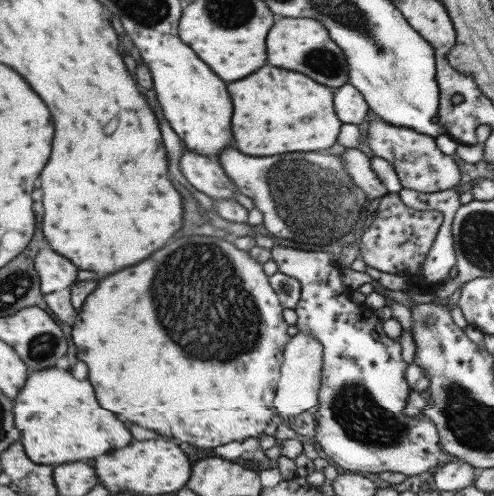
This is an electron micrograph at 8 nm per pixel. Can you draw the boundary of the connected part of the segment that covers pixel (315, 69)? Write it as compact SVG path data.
M282 18L278 20L268 34L266 40L268 46L268 62L278 68L296 70L302 72L316 82L332 88L340 88L350 83L348 79L348 61L342 48L336 45L334 39L330 39L328 29L322 22L314 18Z

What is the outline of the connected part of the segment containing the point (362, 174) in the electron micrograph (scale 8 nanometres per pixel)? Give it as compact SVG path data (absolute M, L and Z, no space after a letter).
M348 148L340 157L342 157L342 163L344 163L346 171L350 173L352 181L366 193L368 203L378 196L383 197L388 193L386 187L378 181L378 175L372 172L370 158L362 151L357 148Z

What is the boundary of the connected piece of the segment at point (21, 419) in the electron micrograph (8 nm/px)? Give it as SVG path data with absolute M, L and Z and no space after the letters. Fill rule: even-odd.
M50 368L27 375L25 385L14 400L14 420L22 432L22 444L30 460L38 464L70 464L70 462L90 462L112 450L124 448L132 442L130 430L116 418L116 414L100 408L94 396L94 388L88 380L76 380L68 370Z

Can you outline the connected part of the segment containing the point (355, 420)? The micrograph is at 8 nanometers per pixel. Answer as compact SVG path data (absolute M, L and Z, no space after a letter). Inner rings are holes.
M282 245L272 247L271 254L278 270L296 278L302 285L300 302L294 308L298 317L296 327L299 331L314 335L323 344L322 387L318 392L319 404L316 410L318 428L313 437L320 444L321 455L339 464L346 472L378 475L391 471L400 472L406 477L419 476L430 468L456 461L458 458L444 451L440 445L438 429L432 421L422 414L416 418L409 418L405 414L411 390L405 378L409 364L402 359L402 346L399 340L386 335L382 328L383 321L372 308L350 300L352 289L342 281L342 270L335 262L335 254Z

